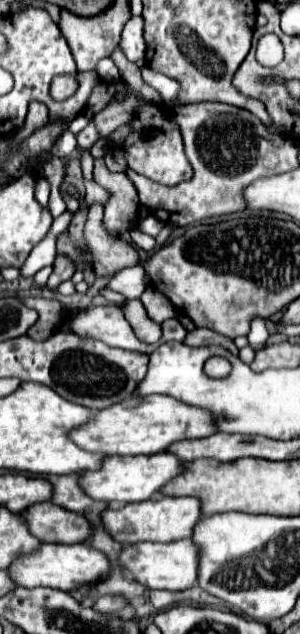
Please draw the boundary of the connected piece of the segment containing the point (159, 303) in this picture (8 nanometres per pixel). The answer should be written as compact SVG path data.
M147 290L141 300L145 302L143 306L147 308L147 314L151 320L155 322L165 322L167 318L175 318L177 316L177 310L175 306L172 305L168 298L165 298L163 294L159 294L157 290Z

